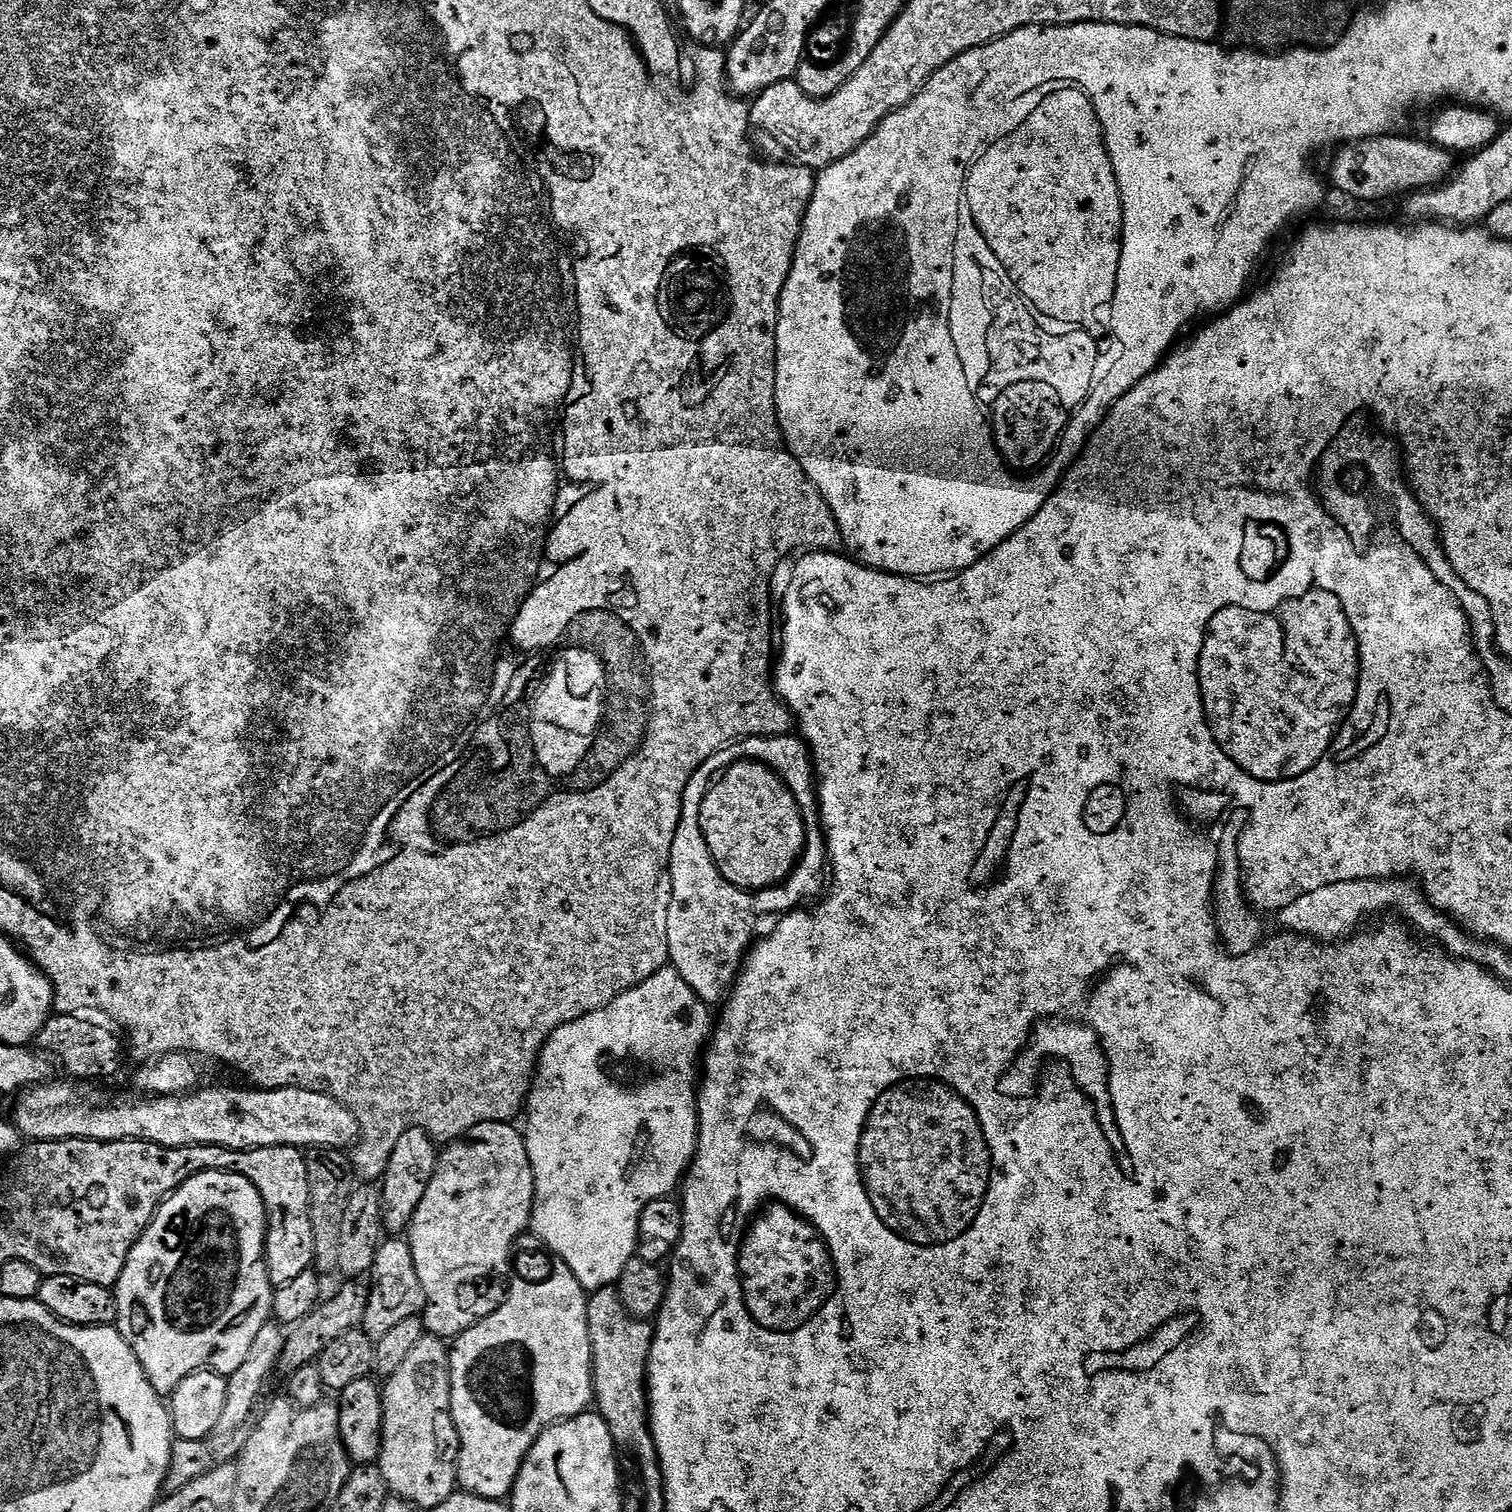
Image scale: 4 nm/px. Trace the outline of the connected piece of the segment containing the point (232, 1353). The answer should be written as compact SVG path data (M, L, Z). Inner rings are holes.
M199 1172L192 1176L185 1184L180 1185L156 1211L156 1217L148 1224L148 1228L140 1236L140 1241L130 1250L126 1266L120 1275L120 1281L114 1286L116 1293L116 1323L122 1338L134 1350L142 1370L148 1375L150 1386L161 1394L170 1394L186 1378L195 1372L219 1372L228 1377L242 1366L254 1337L264 1324L269 1323L272 1316L272 1297L274 1285L268 1277L268 1262L264 1259L264 1240L268 1236L268 1215L262 1202L262 1194L244 1176L236 1172Z

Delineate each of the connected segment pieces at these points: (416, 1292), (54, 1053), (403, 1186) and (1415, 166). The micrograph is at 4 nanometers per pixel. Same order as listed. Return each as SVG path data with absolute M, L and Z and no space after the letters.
M385 1238L374 1258L370 1273L370 1287L362 1330L372 1341L378 1341L398 1322L411 1316L420 1316L424 1311L424 1291L418 1282L418 1270L414 1270L414 1254L407 1239Z
M53 1014L49 1016L46 1023L42 1026L38 1037L39 1051L47 1054L57 1065L60 1064L69 1072L71 1079L76 1082L104 1082L107 1076L112 1076L124 1064L126 1060L126 1044L123 1039L119 1040L108 1028L103 1028L100 1024L95 1024L92 1019L85 1018L80 1014Z
M420 1128L406 1130L406 1134L402 1134L398 1142L394 1142L394 1154L390 1154L390 1162L378 1184L380 1213L385 1233L407 1233L408 1224L414 1218L414 1210L418 1210L418 1202L422 1202L422 1194L426 1194L426 1186L430 1186L430 1178L434 1178L437 1159L437 1145L432 1137Z
M1400 135L1375 136L1337 147L1328 168L1330 184L1332 179L1333 186L1352 200L1384 200L1387 196L1403 198L1425 188L1436 188L1453 175L1453 153L1425 139L1411 140Z

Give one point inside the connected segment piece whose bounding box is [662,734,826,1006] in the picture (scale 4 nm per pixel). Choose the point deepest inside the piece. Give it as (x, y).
(708, 925)

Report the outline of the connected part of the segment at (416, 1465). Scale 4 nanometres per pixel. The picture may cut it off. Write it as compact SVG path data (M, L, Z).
M425 1334L415 1344L413 1352L402 1361L402 1366L398 1366L398 1370L394 1370L394 1374L387 1377L382 1388L384 1413L378 1467L389 1493L399 1500L410 1502L418 1510L431 1510L434 1506L442 1506L442 1502L446 1502L446 1498L450 1498L458 1488L456 1482L458 1441L453 1435L456 1427L452 1421L450 1406L449 1351L449 1345L439 1336Z

